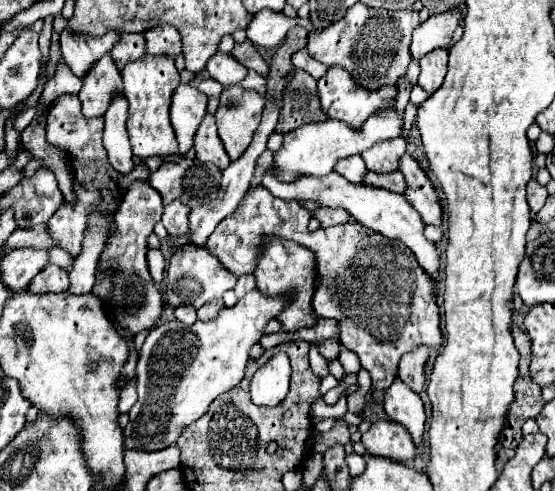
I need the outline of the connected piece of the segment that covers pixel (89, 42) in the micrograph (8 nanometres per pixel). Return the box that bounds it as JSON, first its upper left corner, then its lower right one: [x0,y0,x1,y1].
[60,29,122,77]

